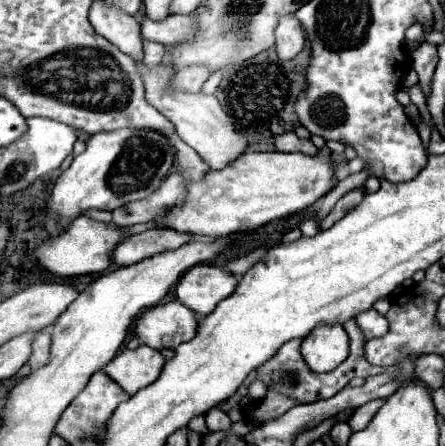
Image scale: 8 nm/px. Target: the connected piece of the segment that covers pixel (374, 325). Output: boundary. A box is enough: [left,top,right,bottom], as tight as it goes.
[357,308,389,338]

